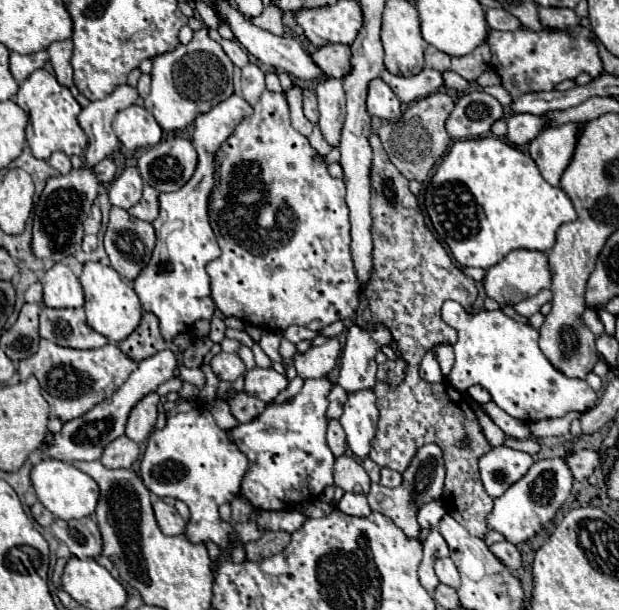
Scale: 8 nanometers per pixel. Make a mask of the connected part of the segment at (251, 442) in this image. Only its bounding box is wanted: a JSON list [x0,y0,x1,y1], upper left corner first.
[228,377,334,511]

